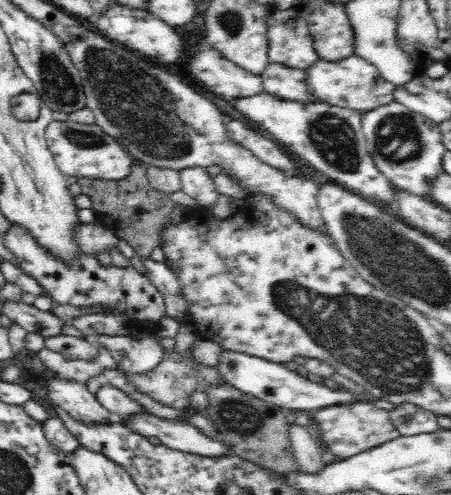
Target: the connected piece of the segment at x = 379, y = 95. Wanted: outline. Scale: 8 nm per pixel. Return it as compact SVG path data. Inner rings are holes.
M353 54L336 61L320 59L307 72L310 90L330 105L347 107L364 114L395 100L397 86L386 81L378 68L360 55Z

